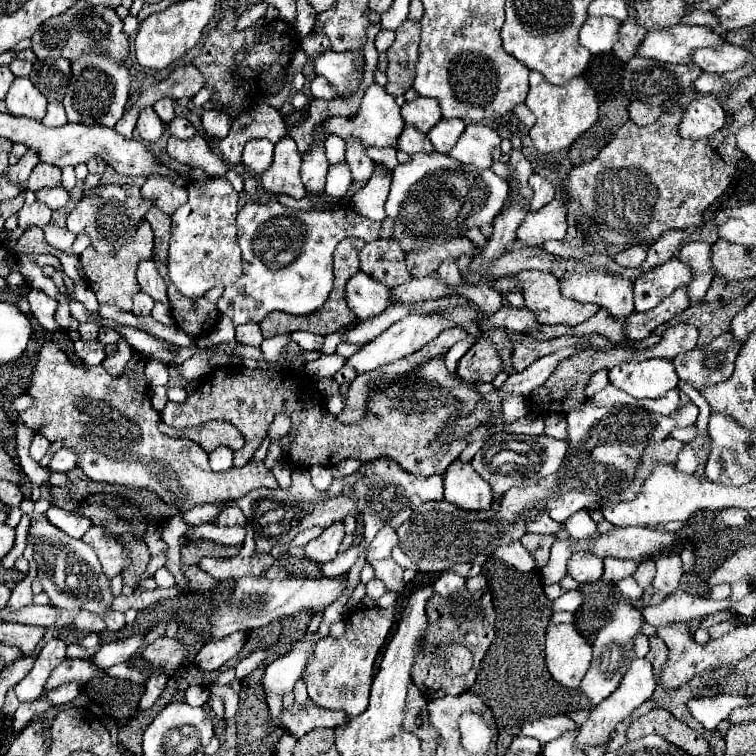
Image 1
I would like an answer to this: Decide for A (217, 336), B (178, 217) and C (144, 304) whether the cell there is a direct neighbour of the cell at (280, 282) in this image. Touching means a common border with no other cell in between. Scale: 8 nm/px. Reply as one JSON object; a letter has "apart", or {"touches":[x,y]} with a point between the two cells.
{"A":{"touches":[230,319]},"B":{"touches":[240,250]},"C":"apart"}

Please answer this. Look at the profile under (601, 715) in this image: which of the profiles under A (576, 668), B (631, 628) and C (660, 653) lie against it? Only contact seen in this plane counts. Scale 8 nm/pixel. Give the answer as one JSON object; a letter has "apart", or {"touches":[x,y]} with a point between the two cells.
{"A":"apart","B":{"touches":[616,687]},"C":{"touches":[651,665]}}

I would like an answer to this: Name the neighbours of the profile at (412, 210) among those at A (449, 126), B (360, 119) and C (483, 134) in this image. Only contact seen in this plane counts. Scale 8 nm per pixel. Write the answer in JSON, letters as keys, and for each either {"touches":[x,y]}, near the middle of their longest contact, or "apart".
{"A":{"touches":[439,152]},"B":"apart","C":{"touches":[467,163]}}

